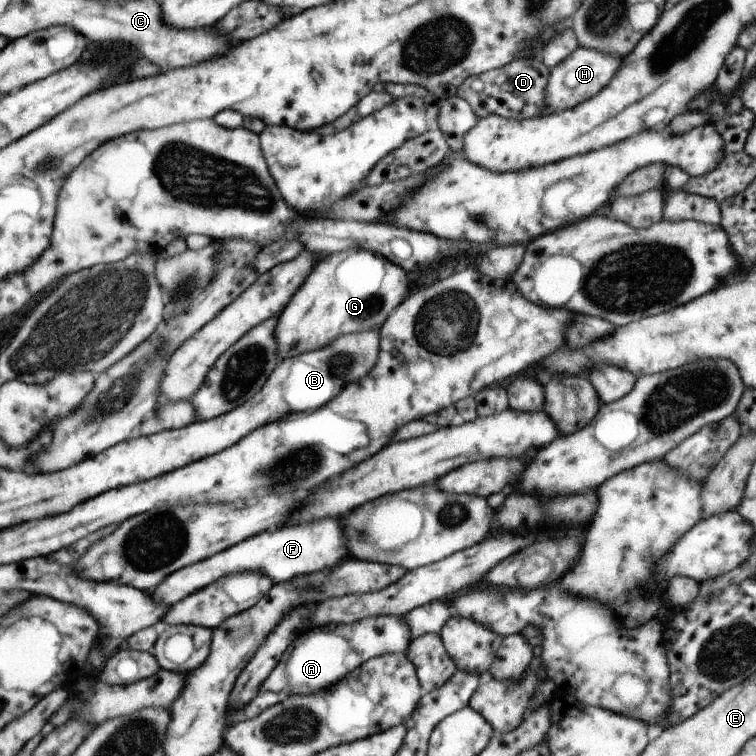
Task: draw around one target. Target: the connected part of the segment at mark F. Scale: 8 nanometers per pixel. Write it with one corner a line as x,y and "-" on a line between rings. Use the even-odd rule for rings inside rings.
334,518
320,520
320,522
314,522
314,524
288,526
288,528
280,528
280,530
278,528
280,527
261,532
241,541
240,544
235,544
234,548
227,548
209,559
173,572
158,587
154,596
161,603
172,606
188,595
200,591
201,588
216,583
223,576
242,571
270,572
267,575
273,580
273,584
281,583
298,576
298,574
312,574
312,572
318,572
318,570
332,568
332,566
342,562
340,560
342,556
348,554
346,544
340,538
338,524
336,524

